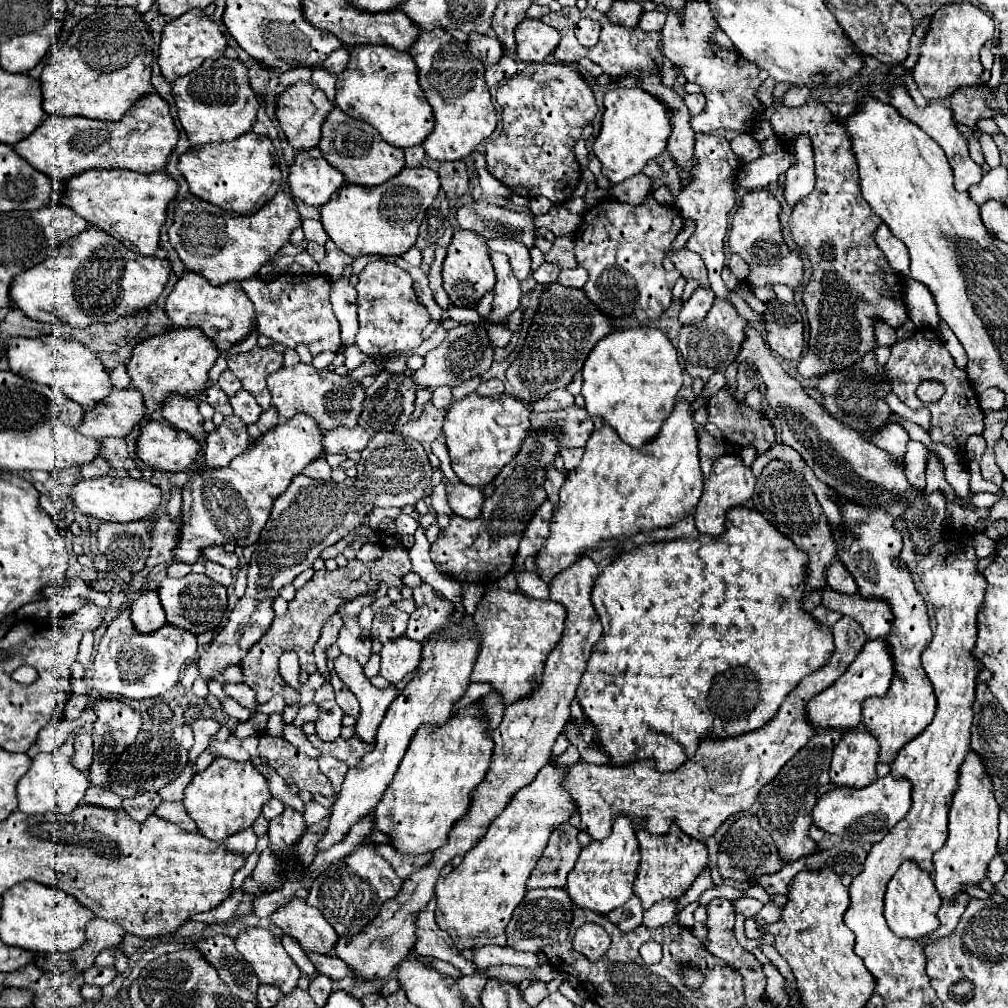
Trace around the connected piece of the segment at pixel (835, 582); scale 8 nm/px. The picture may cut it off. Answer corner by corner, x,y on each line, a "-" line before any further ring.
832,561
828,571
826,571
826,579
830,589
838,591
838,593
846,593
846,595
854,595
856,593
856,583
850,573
844,571
844,565
840,565
840,561

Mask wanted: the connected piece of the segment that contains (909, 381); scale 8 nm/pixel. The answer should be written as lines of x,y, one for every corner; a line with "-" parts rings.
916,329
912,333
912,337
894,343
892,347
892,355
888,359
888,363
884,365
884,375
892,385
892,391
898,395
898,399
908,405
910,409
920,409
920,407
928,407
926,403
922,403
916,397
916,387
924,381
924,379
938,379
942,381
942,385
946,387
944,397
938,403
932,403
932,441
934,443
944,443
952,449
962,451
964,449
964,441
970,435
982,435
984,431
984,411
978,405
978,397
974,387
970,385
968,377
964,371
960,371
954,361
952,355
944,349
940,333
936,329

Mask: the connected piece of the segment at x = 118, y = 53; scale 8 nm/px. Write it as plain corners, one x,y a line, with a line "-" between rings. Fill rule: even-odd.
100,7
72,29
70,39
46,65
40,77
46,113
120,121
140,97
150,93
152,43
152,33
136,9

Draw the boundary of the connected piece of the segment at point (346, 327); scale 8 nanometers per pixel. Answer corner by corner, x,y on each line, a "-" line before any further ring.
340,275
332,281
330,303
334,307
334,315
340,321
342,343
352,345
358,333
358,315
356,315
356,289
350,285
348,277

